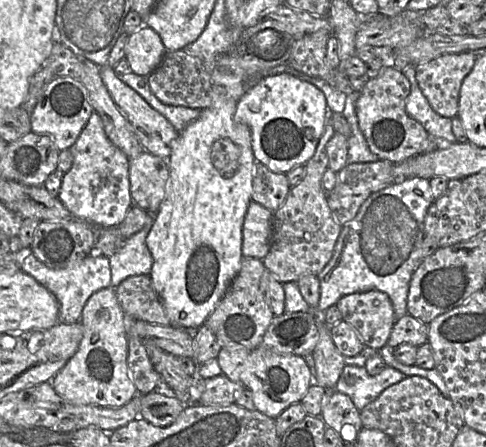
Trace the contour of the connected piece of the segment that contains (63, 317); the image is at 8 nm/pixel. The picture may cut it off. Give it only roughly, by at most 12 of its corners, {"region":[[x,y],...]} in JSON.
{"region":[[29,249],[20,269],[59,304],[59,323],[80,321],[88,299],[111,287],[109,257],[49,268]]}

